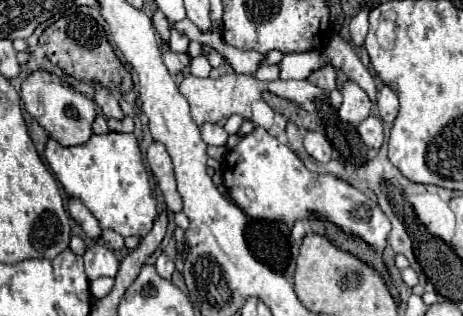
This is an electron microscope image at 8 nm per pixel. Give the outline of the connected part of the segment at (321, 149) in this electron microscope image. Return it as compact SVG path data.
M316 130L306 132L306 136L304 136L304 148L318 162L328 162L330 160L332 144L328 142L328 138L324 134L320 134Z

